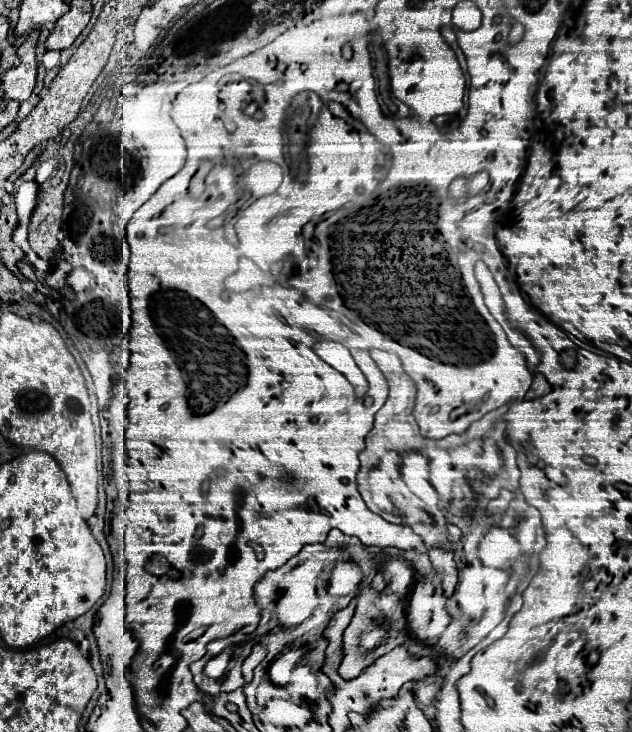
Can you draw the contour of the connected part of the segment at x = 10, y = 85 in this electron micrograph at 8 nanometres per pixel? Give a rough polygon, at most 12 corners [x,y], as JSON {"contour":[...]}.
{"contour":[[39,31],[17,49],[21,65],[3,75],[5,97],[21,101],[33,93]]}

